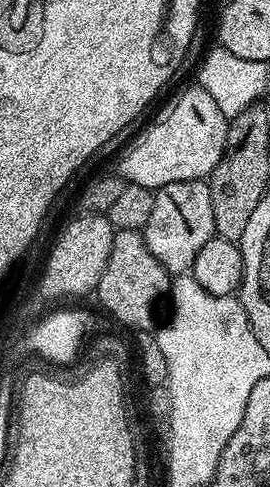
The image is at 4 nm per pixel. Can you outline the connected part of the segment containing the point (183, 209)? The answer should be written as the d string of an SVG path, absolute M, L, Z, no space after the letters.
M200 179L165 183L160 189L154 190L152 201L153 207L148 222L141 229L143 242L149 247L153 259L157 259L157 263L161 263L168 273L172 275L186 274L197 259L197 251L201 251L201 247L205 247L205 243L209 243L209 239L216 236L215 224L213 223L213 203L209 195L207 181Z

